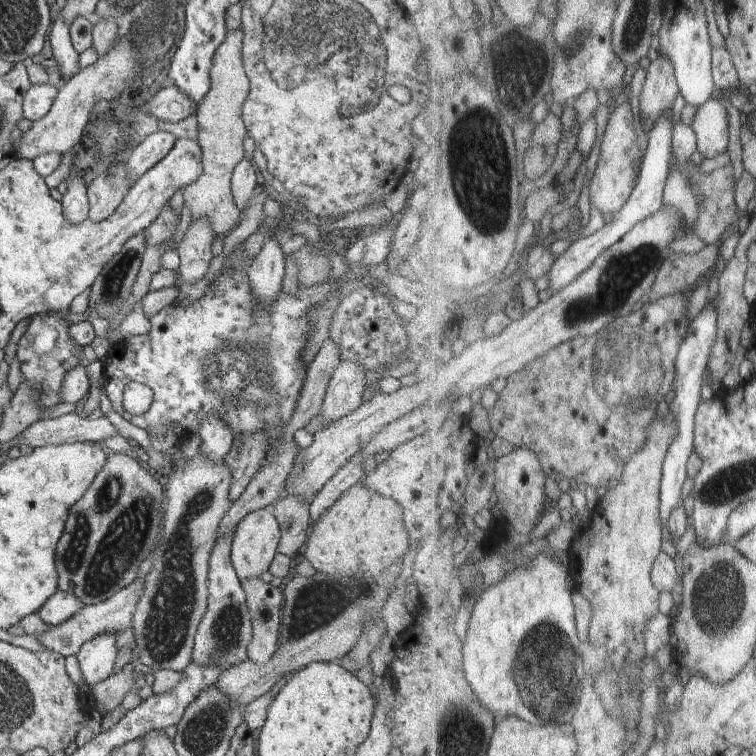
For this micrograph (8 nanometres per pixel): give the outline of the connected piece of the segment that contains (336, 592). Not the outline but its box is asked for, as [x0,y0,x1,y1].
[215,572,384,706]

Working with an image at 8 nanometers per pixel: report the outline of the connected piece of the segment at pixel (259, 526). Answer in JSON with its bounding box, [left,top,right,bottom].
[231,507,281,580]

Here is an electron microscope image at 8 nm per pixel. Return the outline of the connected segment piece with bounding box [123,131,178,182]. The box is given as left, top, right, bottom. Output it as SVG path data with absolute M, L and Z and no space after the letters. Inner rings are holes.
M156 131L130 150L123 158L126 160L127 173L133 182L158 164L158 161L172 150L177 139L170 132Z

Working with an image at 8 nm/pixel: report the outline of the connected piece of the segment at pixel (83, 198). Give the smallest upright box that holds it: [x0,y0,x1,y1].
[61,176,89,224]

